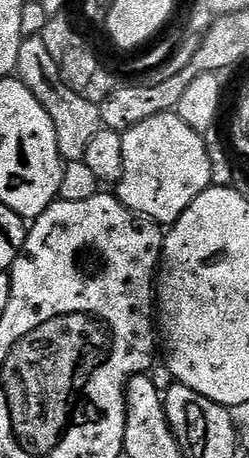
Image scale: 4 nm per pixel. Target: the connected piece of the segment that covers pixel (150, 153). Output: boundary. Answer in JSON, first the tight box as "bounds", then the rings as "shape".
{"bounds":[114,111,213,225],"shape":[[[175,111],[158,113],[158,117],[149,117],[134,125],[122,134],[122,177],[115,184],[114,194],[120,202],[125,203],[135,215],[143,215],[161,225],[171,225],[182,217],[185,209],[194,200],[213,186],[210,173],[210,157],[206,153],[204,136],[201,132],[190,129],[186,121]]]}

